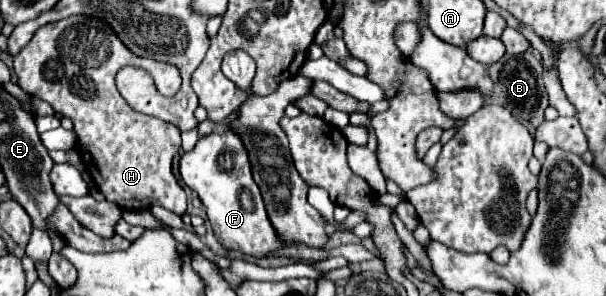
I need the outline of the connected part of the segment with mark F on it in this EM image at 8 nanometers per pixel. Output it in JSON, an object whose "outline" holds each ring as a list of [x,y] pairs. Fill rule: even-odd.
{"outline":[[[226,130],[224,134],[208,134],[208,136],[202,136],[198,140],[198,144],[190,150],[190,152],[182,152],[180,156],[180,176],[184,180],[184,184],[188,188],[192,188],[204,208],[206,208],[206,214],[208,214],[208,220],[212,224],[212,230],[216,234],[216,238],[230,250],[242,250],[246,254],[252,254],[252,256],[260,256],[264,258],[270,250],[278,250],[282,246],[288,246],[288,244],[282,244],[280,238],[276,238],[276,230],[272,228],[270,220],[268,220],[268,214],[264,210],[264,202],[262,202],[262,196],[260,196],[260,190],[252,178],[252,168],[250,168],[250,162],[248,162],[248,152],[240,140],[240,136],[234,132],[234,130]],[[228,150],[228,154],[232,154],[232,166],[228,166],[228,172],[222,170],[218,166],[218,156]]]}

